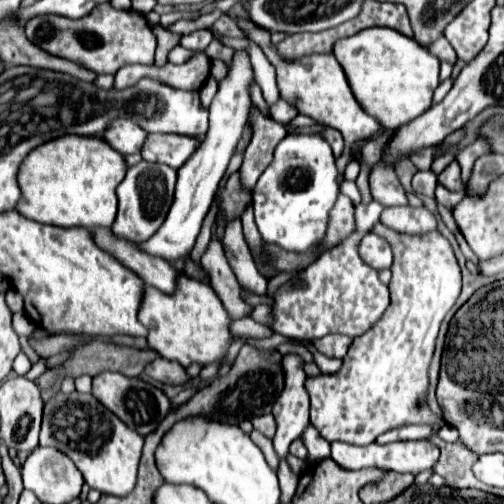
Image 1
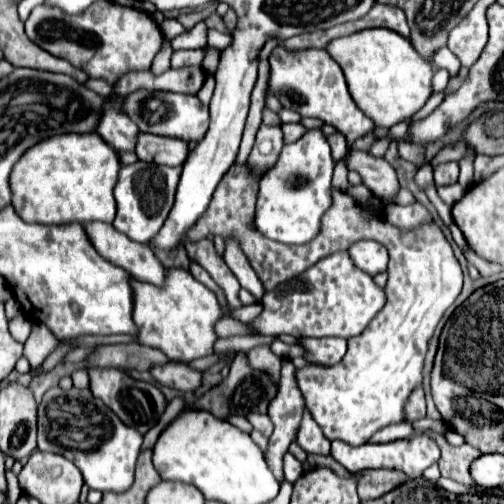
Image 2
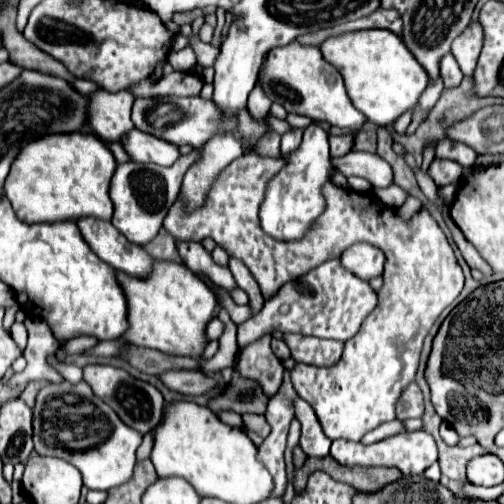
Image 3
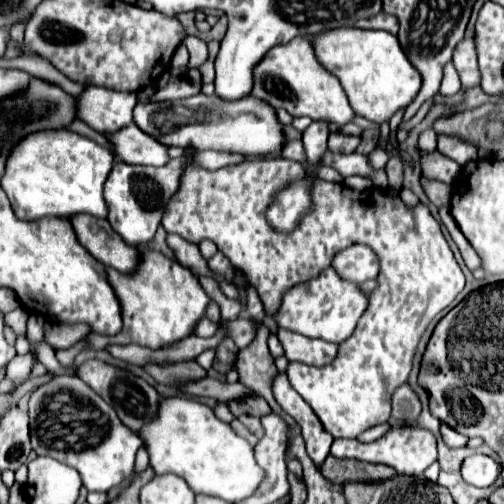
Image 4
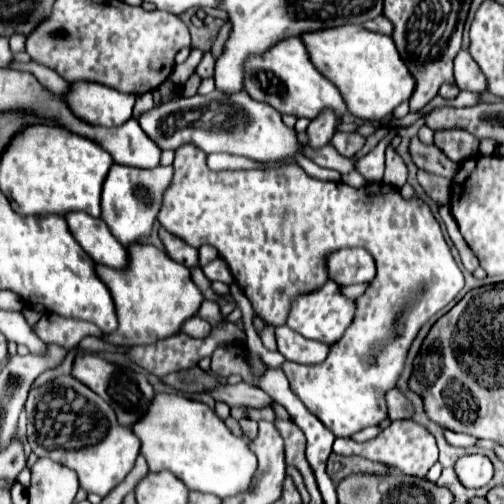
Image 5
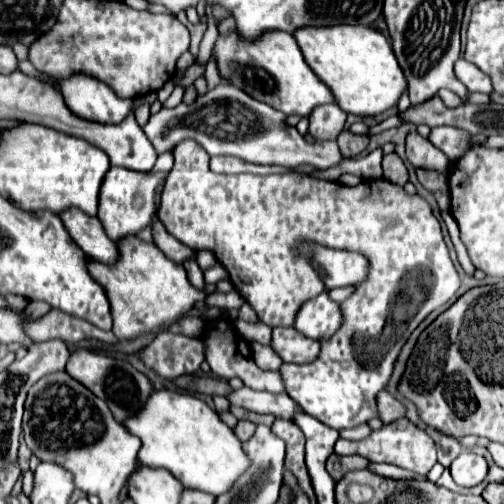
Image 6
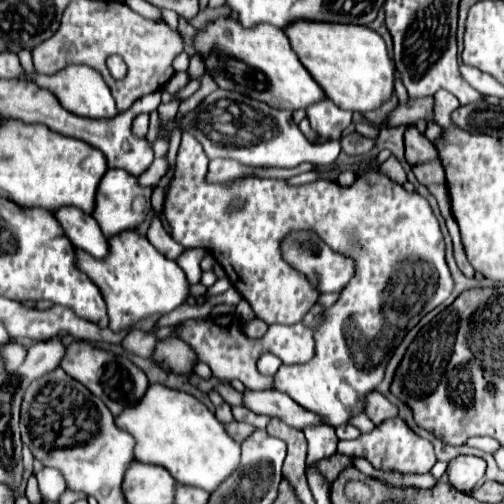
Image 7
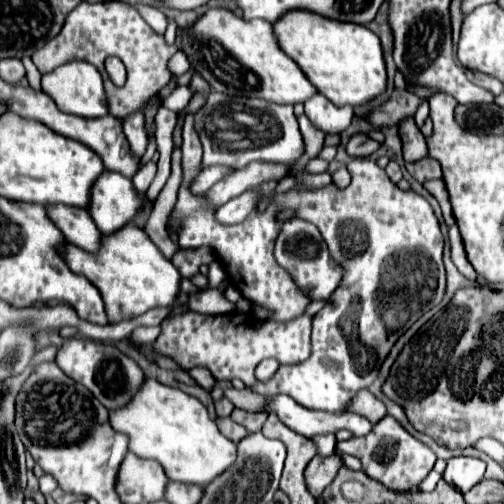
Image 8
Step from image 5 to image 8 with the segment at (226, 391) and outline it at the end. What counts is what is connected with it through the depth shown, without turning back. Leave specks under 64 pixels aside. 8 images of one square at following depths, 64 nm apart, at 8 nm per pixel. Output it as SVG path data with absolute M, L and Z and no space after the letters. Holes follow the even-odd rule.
M272 396L272 402L268 410L276 412L278 418L294 432L312 438L326 432L338 432L348 430L352 436L366 436L372 430L372 424L358 414L352 412L320 412L320 410L308 410L300 404L296 404L288 396Z

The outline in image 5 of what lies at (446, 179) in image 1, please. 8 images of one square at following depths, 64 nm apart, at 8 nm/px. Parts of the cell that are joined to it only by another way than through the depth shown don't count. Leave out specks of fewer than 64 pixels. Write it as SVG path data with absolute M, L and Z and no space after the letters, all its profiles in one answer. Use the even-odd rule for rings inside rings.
M412 138L410 140L410 156L414 160L414 164L430 174L438 174L444 176L448 180L452 180L452 176L458 170L458 164L454 164L452 160L448 160L444 156L444 152L440 152L436 146L426 146L420 142L420 138Z

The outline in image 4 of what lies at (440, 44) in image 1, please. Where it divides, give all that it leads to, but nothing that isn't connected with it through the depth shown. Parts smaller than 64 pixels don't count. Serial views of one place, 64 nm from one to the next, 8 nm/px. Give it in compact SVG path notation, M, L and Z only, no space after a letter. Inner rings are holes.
M450 62L444 70L444 80L442 80L442 86L440 86L440 94L442 96L454 96L456 92L460 92L460 80L458 80L458 74L456 74L452 62Z

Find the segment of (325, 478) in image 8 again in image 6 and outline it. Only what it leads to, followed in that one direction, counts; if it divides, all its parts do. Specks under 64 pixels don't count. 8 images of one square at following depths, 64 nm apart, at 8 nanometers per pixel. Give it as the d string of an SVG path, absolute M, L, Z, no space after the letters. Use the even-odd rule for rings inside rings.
M332 454L326 460L326 470L334 480L340 480L346 472L366 468L366 464L368 464L368 460L362 458L362 456L338 456L338 454Z

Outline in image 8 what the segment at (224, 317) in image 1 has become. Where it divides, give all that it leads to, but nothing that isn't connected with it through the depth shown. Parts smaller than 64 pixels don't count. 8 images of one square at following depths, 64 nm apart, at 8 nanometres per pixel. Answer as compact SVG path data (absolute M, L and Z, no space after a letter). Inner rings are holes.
M134 222L120 228L120 232L112 232L112 236L104 236L100 252L84 252L82 248L64 242L64 260L68 260L68 268L72 268L72 272L88 276L88 280L100 288L110 324L130 320L156 306L170 306L176 302L180 290L180 274L174 264L164 258L152 240L148 240L148 234Z

